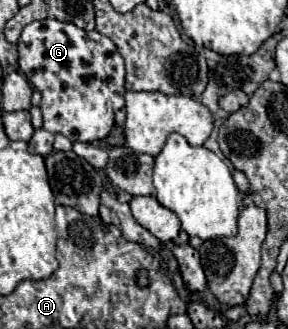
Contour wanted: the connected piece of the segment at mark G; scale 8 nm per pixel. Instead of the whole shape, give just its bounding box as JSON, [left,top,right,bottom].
[17,17,125,143]

